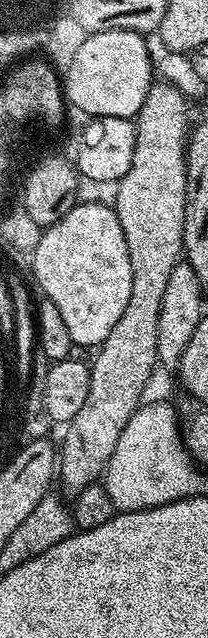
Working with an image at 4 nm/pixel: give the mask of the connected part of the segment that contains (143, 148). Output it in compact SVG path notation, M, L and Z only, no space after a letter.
M157 80L148 88L146 99L139 111L136 112L134 120L136 122L134 163L130 167L130 171L126 171L126 175L115 186L116 201L114 200L118 223L122 223L122 231L126 235L126 251L130 251L130 271L132 272L130 303L126 303L126 311L122 311L122 319L118 319L118 323L114 323L114 331L110 331L110 335L106 335L106 339L95 350L94 356L91 358L90 391L86 395L86 403L82 403L82 408L78 410L78 415L74 415L74 419L70 419L63 426L64 442L59 442L58 445L58 481L61 481L66 488L72 489L71 491L79 491L95 485L103 478L104 471L108 467L108 461L114 455L114 447L118 447L118 439L122 435L122 431L126 431L126 423L130 423L130 419L136 414L136 410L140 408L145 400L144 388L147 387L148 380L152 377L152 372L158 369L156 348L158 347L158 311L162 307L162 295L166 295L166 283L170 280L170 271L174 271L174 267L181 261L184 251L184 244L182 243L182 223L186 219L186 163L184 162L184 151L190 134L190 119L188 121L188 105L184 102L183 91L176 85L167 85L166 82Z

